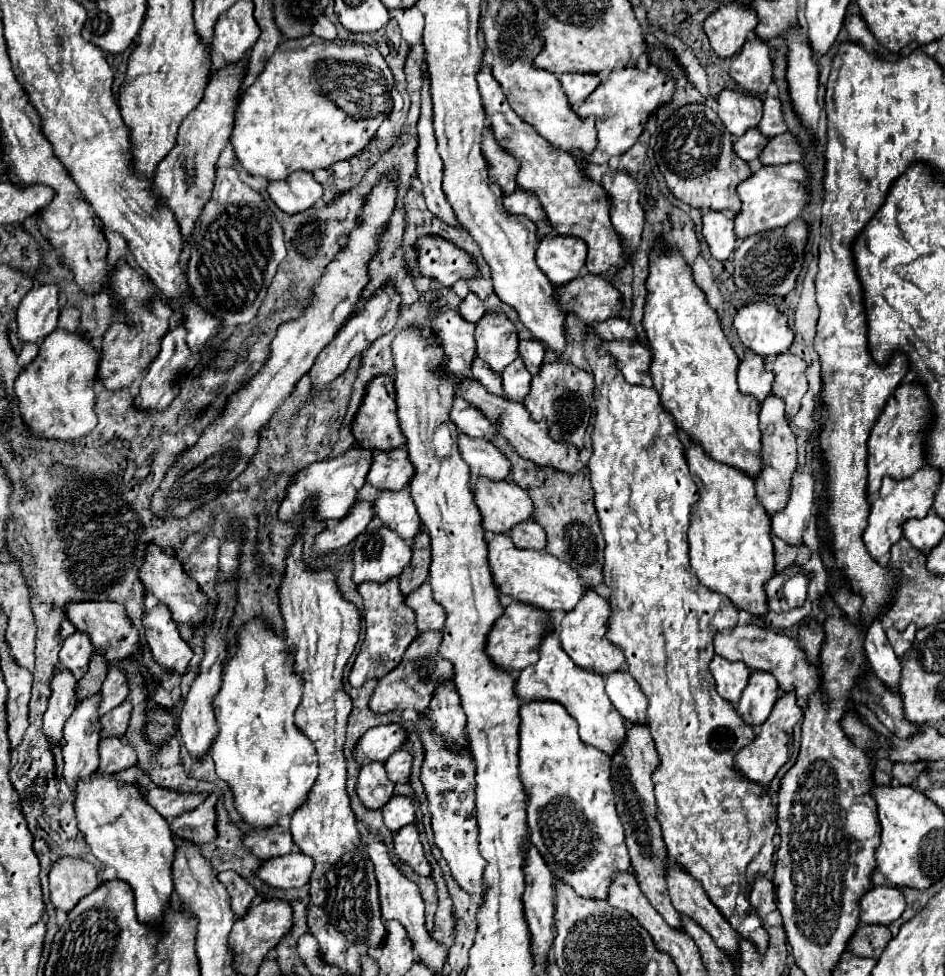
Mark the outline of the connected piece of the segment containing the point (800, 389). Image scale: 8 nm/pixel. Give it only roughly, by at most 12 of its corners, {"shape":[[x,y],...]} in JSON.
{"shape":[[793,353],[767,361],[773,393],[787,417],[799,411],[807,391],[807,363]]}

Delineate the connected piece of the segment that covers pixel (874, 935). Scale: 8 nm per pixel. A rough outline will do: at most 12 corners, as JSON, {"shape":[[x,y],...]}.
{"shape":[[861,925],[849,941],[859,957],[879,959],[891,931],[885,925]]}

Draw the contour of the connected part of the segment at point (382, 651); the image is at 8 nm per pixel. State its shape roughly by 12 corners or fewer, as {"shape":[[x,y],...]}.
{"shape":[[399,577],[361,583],[367,635],[349,673],[361,687],[395,669],[419,633]]}

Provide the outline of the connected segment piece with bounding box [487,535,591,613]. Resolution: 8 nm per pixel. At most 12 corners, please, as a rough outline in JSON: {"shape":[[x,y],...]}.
{"shape":[[495,535],[503,595],[567,613],[591,589],[569,563]]}

